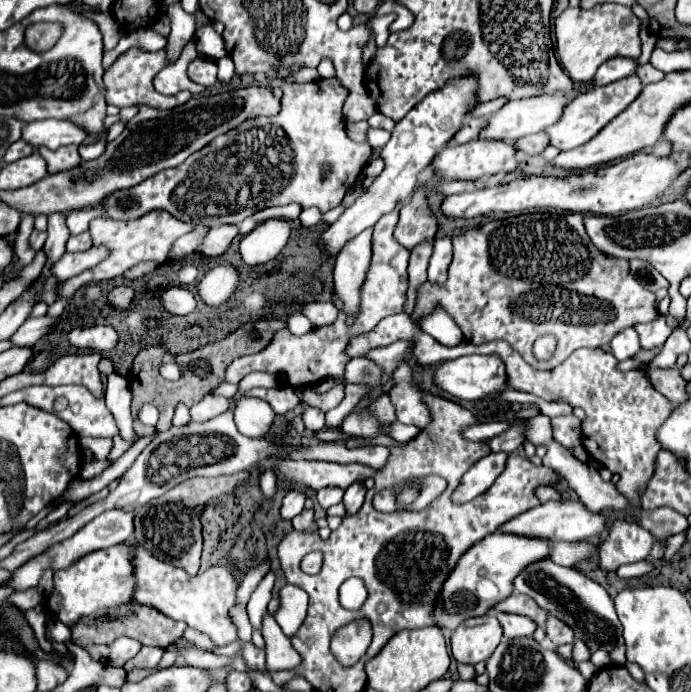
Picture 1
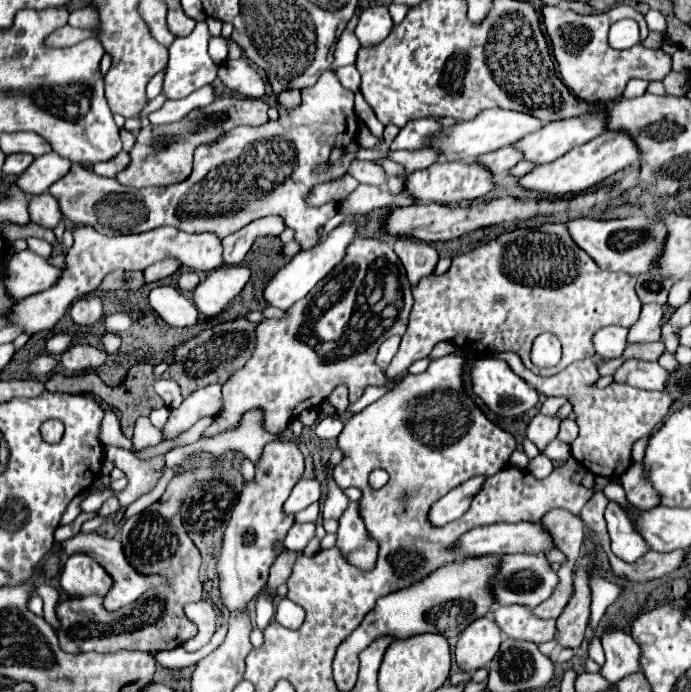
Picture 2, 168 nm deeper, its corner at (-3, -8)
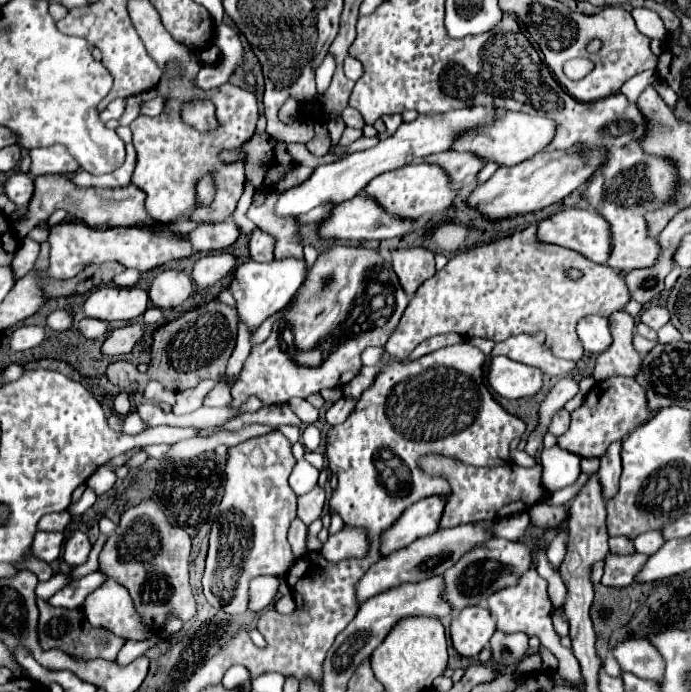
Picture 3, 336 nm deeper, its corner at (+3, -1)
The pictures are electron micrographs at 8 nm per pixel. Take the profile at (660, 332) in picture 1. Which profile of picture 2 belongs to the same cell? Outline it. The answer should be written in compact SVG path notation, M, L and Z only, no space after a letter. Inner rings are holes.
M643 304L641 318L637 324L629 328L629 344L651 344L661 342L661 318L663 318L663 306L661 304Z

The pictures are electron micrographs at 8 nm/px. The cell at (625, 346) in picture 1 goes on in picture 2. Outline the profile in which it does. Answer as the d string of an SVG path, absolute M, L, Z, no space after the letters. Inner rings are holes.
M605 326L595 334L593 344L595 344L595 352L605 360L621 358L627 348L627 328Z

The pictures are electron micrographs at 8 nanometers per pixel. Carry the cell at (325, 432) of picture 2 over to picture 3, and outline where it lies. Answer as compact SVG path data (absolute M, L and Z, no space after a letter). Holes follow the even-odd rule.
M341 397L341 399L337 399L337 401L327 409L327 413L325 413L327 423L339 425L341 421L345 421L345 419L353 413L355 405L357 405L357 399L351 399L351 397Z

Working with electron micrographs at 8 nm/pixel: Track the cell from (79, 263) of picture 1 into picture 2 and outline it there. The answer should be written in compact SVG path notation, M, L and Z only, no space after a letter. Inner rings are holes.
M27 248L13 254L7 272L9 272L5 280L7 294L13 296L15 300L23 300L25 296L51 288L61 276L63 268L51 266L47 258Z

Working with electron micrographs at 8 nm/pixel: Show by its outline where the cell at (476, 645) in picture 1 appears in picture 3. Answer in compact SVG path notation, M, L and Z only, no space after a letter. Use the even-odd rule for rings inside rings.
M465 607L451 621L451 641L459 655L477 657L495 633L495 621L487 607Z

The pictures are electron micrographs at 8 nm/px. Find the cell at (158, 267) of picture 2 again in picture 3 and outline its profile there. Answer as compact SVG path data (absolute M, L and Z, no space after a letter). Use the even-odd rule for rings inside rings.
M125 269L121 275L115 275L113 279L111 279L111 283L113 285L117 285L117 287L133 287L137 281L139 281L139 271L133 271L133 269Z

